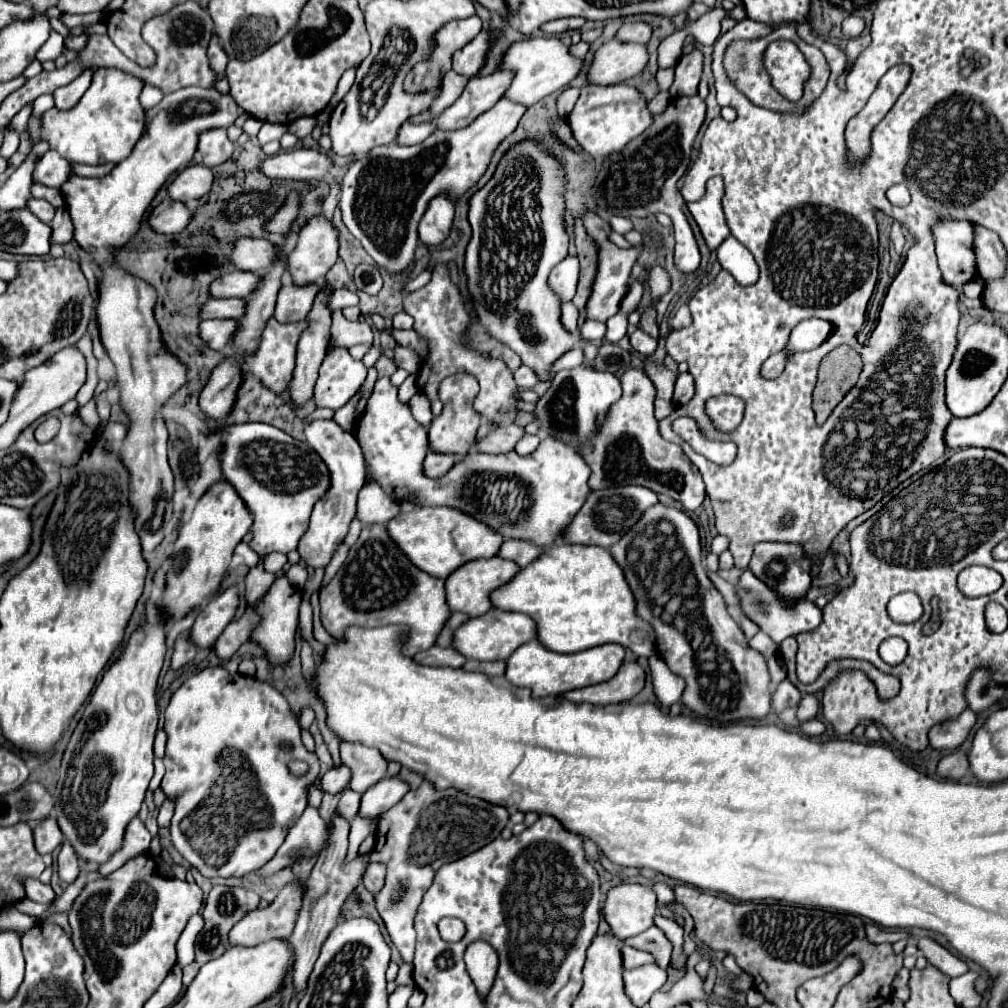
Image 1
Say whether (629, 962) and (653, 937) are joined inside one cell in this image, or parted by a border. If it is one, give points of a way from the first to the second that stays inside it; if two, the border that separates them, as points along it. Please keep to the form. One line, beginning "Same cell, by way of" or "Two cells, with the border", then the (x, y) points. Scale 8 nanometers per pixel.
Two cells, with the border (623, 943), (627, 944), (628, 946), (637, 948), (638, 950), (650, 953), (655, 958), (655, 963)

